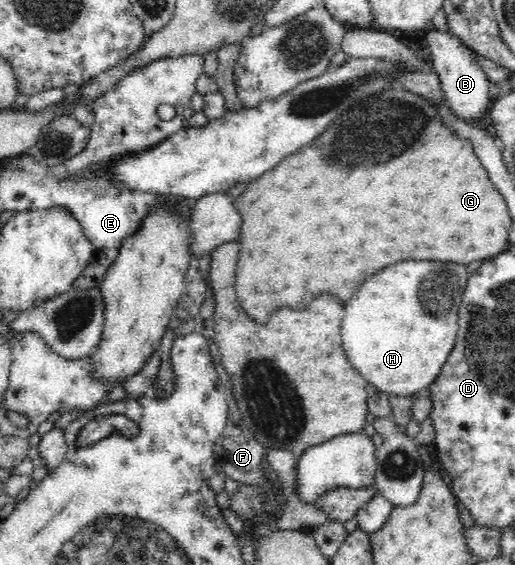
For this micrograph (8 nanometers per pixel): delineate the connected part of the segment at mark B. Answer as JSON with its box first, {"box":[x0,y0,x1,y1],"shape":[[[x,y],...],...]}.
{"box":[426,29,492,120],"shape":[[[434,29],[426,36],[431,51],[432,70],[439,76],[441,89],[449,110],[460,120],[487,120],[492,97],[488,93],[490,80],[482,66],[477,63],[476,52],[464,44],[450,30]]]}

